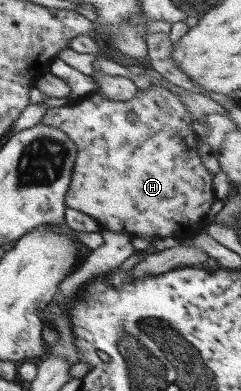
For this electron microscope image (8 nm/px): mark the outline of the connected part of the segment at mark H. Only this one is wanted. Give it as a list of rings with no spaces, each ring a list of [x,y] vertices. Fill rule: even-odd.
[[[151,83],[148,89],[139,90],[128,100],[111,100],[92,93],[70,105],[48,108],[40,123],[60,128],[77,147],[65,205],[96,218],[102,229],[163,238],[184,231],[186,227],[202,232],[207,212],[216,200],[213,173],[204,166],[198,154],[199,137],[192,122],[190,112],[176,92]],[[129,111],[136,113],[135,121],[128,118]]]

